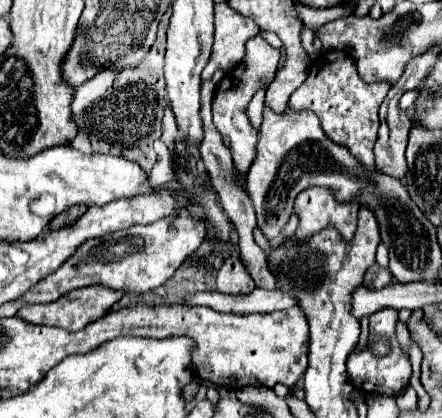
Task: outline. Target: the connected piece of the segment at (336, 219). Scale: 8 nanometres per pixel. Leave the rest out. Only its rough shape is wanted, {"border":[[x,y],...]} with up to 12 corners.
{"border":[[306,188],[294,208],[296,240],[334,224],[344,240],[356,232],[356,202],[330,190]]}

